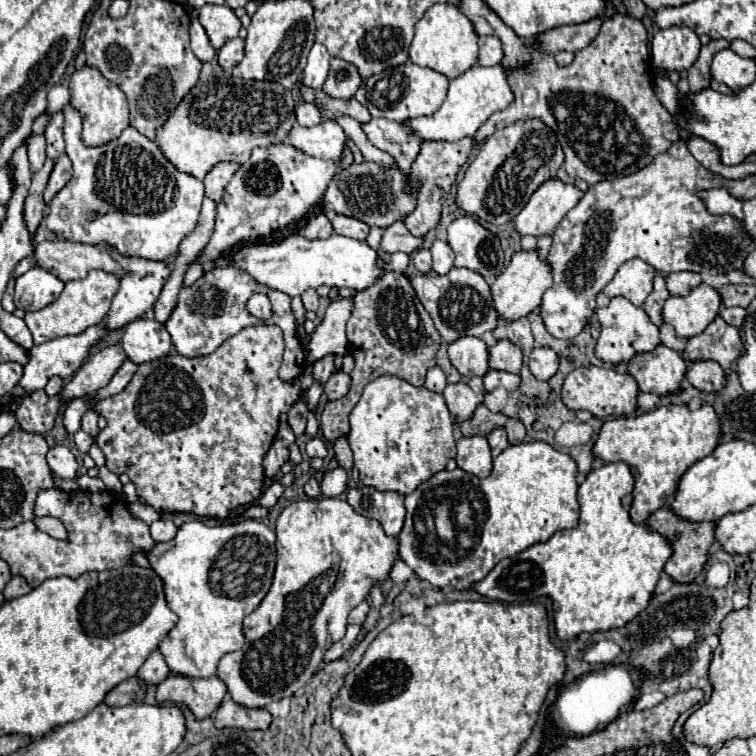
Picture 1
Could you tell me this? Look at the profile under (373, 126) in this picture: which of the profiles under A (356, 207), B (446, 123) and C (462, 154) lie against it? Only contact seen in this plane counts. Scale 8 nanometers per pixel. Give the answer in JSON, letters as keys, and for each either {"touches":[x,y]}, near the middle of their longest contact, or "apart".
{"A":{"touches":[401,169]},"B":{"touches":[414,131]},"C":{"touches":[415,158]}}

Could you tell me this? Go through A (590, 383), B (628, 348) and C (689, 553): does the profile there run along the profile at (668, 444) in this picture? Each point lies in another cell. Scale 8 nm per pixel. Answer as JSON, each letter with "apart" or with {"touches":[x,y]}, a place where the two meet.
{"A":{"touches":[626,415]},"B":"apart","C":{"touches":[654,511]}}

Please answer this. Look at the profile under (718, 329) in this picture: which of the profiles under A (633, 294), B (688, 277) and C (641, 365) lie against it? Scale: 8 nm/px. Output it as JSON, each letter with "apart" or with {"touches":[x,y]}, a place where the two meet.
{"A":"apart","B":"apart","C":{"touches":[684,357]}}

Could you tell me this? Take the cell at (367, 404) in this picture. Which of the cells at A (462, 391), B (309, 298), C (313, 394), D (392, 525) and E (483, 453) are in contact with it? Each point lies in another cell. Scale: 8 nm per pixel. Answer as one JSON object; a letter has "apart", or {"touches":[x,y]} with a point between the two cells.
{"A":{"touches":[448,409]},"B":"apart","C":"apart","D":{"touches":[381,490]},"E":{"touches":[455,448]}}

